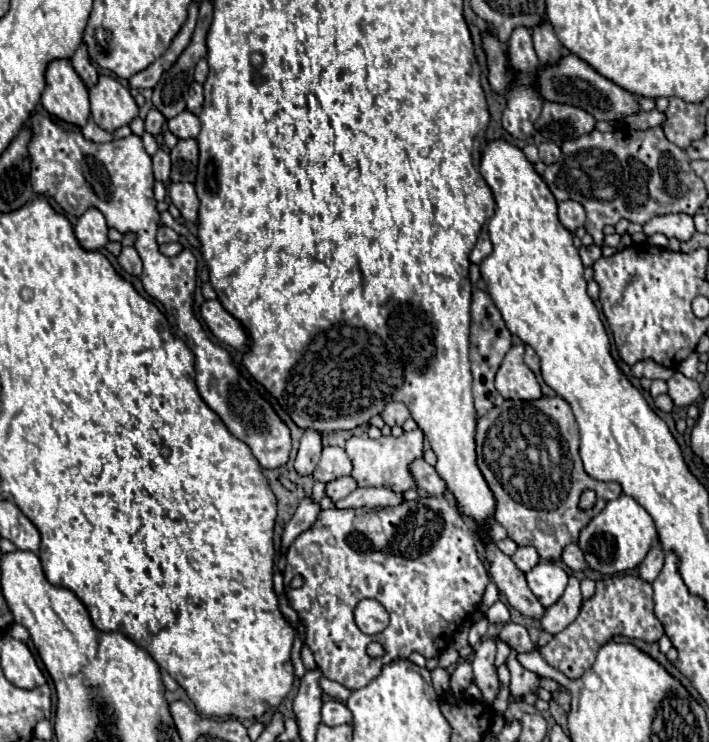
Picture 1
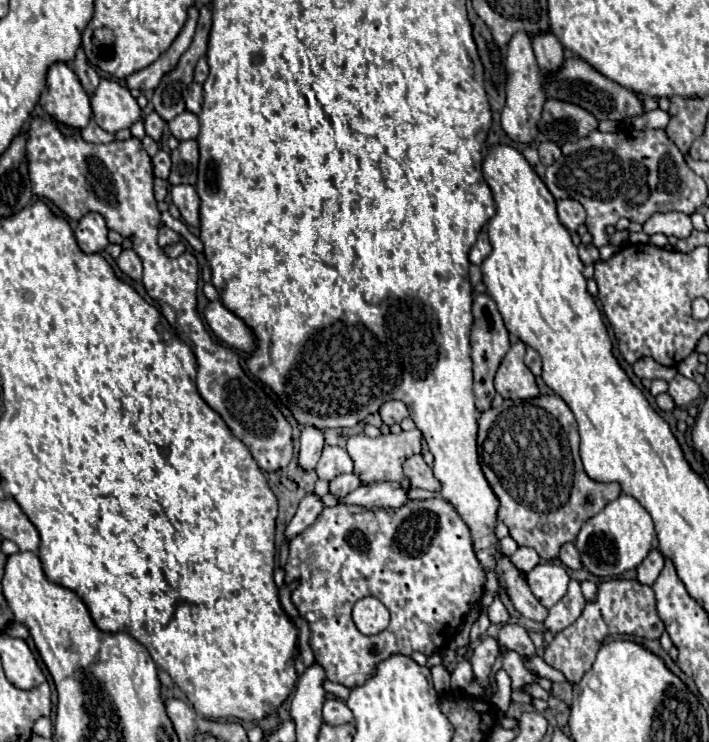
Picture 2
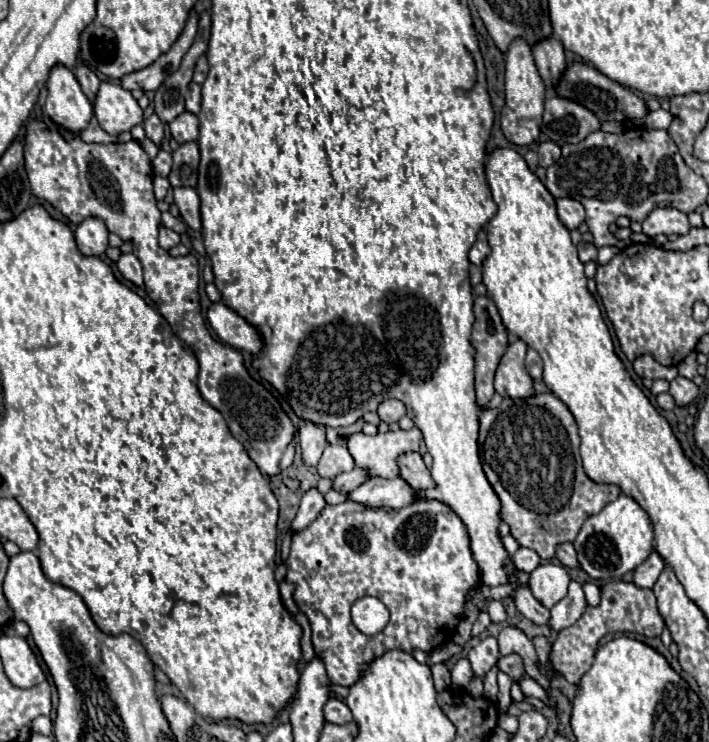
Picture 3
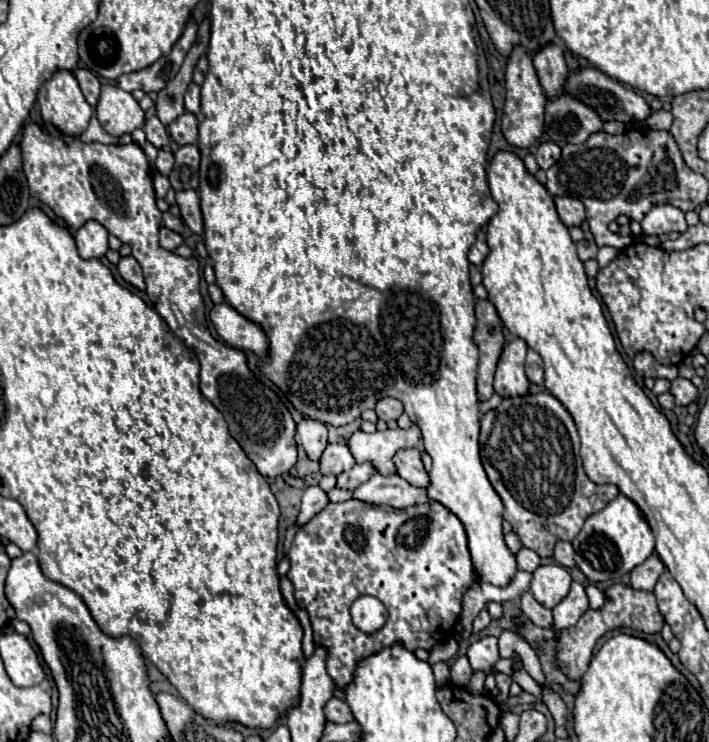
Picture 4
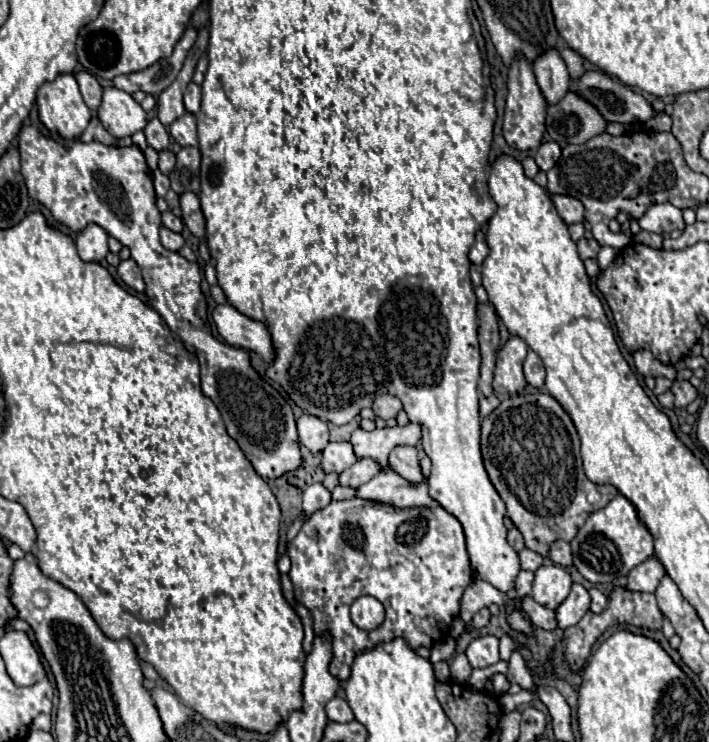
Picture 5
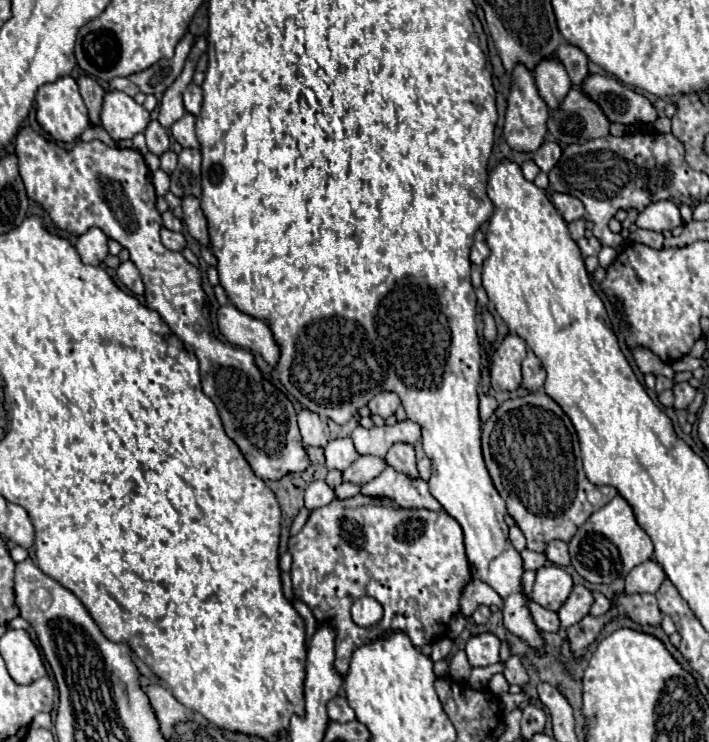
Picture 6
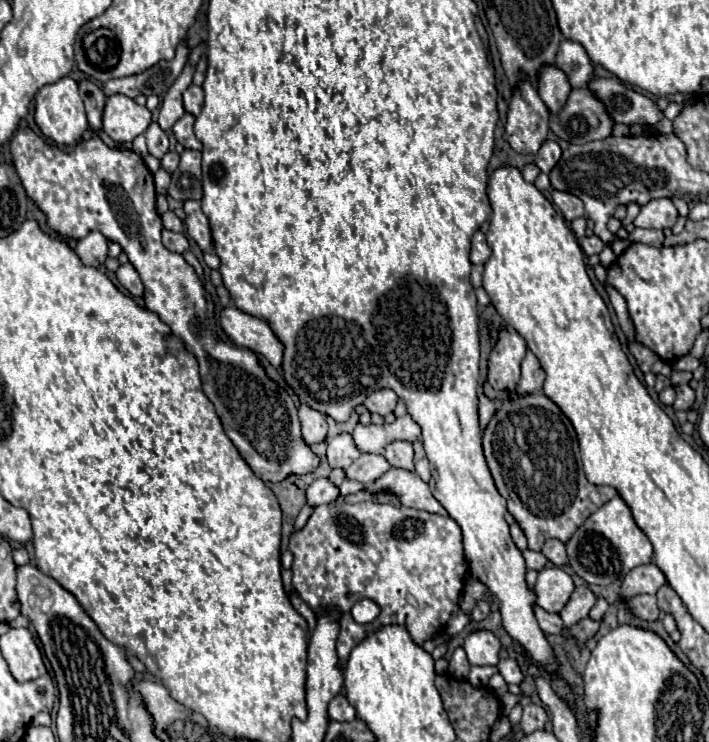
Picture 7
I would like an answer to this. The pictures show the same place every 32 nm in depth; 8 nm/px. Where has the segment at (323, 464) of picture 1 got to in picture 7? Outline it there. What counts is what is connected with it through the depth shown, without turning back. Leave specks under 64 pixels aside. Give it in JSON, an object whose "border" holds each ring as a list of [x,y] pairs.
{"border":[[[348,432],[338,434],[338,436],[328,440],[326,458],[328,458],[328,464],[332,468],[348,468],[360,454],[362,452],[358,450],[354,438]]]}

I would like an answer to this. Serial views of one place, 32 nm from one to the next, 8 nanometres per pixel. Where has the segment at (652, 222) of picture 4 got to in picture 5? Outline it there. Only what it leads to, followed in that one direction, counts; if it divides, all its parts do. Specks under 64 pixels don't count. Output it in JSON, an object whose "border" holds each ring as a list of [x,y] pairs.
{"border":[[[668,202],[662,204],[652,204],[640,218],[638,218],[638,226],[646,232],[672,232],[676,228],[684,228],[684,220],[682,220],[682,212]]]}

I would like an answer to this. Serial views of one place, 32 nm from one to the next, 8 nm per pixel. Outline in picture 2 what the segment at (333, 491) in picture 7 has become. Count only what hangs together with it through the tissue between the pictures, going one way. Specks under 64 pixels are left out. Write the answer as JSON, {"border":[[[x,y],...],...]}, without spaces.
{"border":[[[310,492],[302,498],[300,506],[298,506],[298,512],[296,516],[292,518],[292,522],[288,524],[286,528],[286,538],[294,538],[296,534],[300,534],[302,530],[306,530],[316,518],[318,514],[322,512],[324,504],[322,504],[322,498],[316,494],[316,492]]]}

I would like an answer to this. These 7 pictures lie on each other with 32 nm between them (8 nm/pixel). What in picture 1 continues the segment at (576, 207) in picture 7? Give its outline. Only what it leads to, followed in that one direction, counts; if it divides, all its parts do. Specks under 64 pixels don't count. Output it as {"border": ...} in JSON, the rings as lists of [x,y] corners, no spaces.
{"border":[[[564,200],[564,202],[558,202],[558,218],[570,232],[576,232],[576,228],[584,224],[586,212],[582,204],[574,200]]]}

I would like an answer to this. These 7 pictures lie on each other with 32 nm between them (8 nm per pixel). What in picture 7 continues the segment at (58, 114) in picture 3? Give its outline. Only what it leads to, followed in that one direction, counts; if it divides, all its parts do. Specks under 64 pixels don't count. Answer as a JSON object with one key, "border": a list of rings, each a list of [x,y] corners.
{"border":[[[64,76],[54,84],[46,84],[36,92],[34,122],[40,128],[40,132],[52,142],[56,142],[58,146],[74,146],[78,140],[82,140],[82,134],[86,132],[88,122],[86,122],[82,98],[78,94],[78,84],[70,76]]]}

